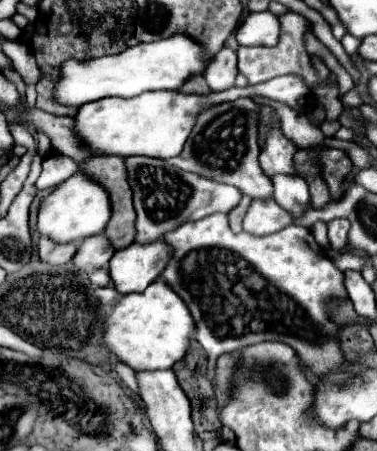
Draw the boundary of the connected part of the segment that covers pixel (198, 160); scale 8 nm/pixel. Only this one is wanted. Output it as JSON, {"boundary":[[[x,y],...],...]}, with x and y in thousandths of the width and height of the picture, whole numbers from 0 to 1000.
{"boundary":[[[631,220],[615,233],[589,228],[557,237],[525,259],[483,339],[472,348],[446,353],[446,361],[483,379],[509,379],[531,392],[557,392],[562,401],[621,410],[626,419],[637,419],[642,432],[663,441],[711,446],[721,441],[727,415],[684,366],[690,326],[679,273],[684,273],[684,233],[668,220]]]}

